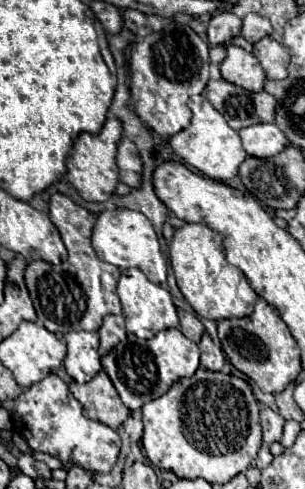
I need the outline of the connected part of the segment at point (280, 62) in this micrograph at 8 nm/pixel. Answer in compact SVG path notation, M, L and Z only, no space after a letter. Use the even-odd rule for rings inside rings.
M263 37L253 45L253 55L263 65L267 79L285 79L289 67L289 53L273 37Z

